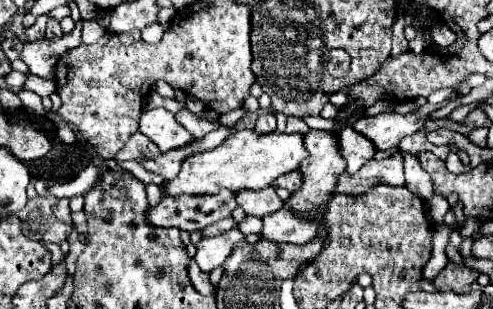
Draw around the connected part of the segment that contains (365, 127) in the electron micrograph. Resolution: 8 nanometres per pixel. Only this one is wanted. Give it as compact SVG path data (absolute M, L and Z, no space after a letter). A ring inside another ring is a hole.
M453 92L449 100L445 100L443 104L425 104L421 108L415 108L409 114L397 114L397 112L385 112L385 114L377 114L377 116L369 116L369 118L359 118L353 128L367 136L377 150L389 150L393 146L399 146L399 142L415 132L421 132L425 126L425 120L437 110L447 106L447 102L457 100L459 94Z

